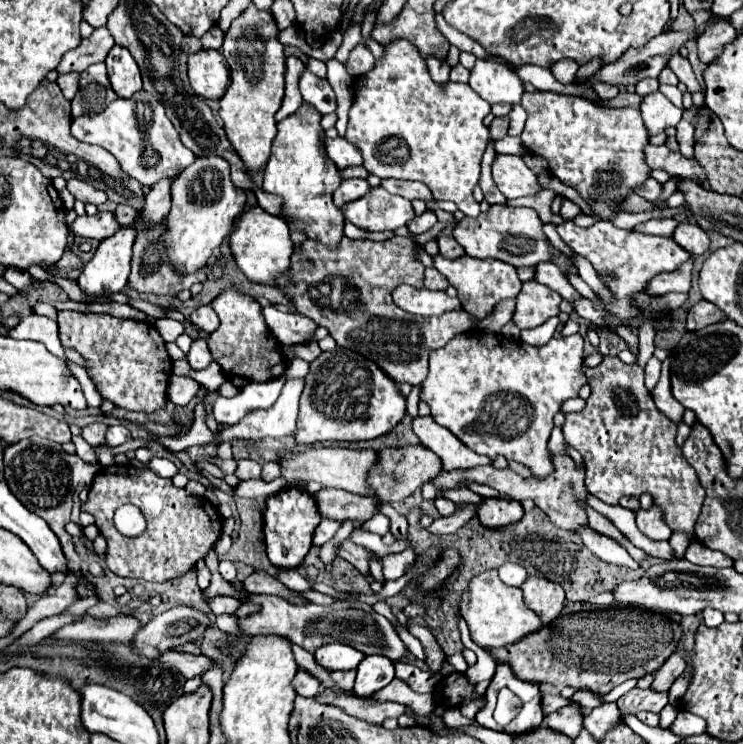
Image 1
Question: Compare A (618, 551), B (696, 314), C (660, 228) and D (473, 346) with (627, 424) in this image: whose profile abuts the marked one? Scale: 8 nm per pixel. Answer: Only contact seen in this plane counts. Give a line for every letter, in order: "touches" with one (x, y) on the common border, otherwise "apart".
A: apart
B: apart
C: apart
D: touches (585, 375)

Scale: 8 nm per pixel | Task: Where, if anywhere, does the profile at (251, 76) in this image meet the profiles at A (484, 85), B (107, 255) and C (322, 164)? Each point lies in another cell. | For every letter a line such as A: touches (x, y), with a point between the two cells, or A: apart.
A: apart
B: apart
C: touches (271, 144)

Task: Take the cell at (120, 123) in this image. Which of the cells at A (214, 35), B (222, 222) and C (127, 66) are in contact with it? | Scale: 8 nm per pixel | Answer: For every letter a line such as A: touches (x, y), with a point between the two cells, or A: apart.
A: apart
B: touches (185, 167)
C: touches (130, 96)

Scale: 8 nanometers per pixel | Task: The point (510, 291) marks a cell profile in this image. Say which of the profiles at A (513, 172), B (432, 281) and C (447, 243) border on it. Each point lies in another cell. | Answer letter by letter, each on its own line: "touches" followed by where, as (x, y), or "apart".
A: apart
B: touches (442, 274)
C: touches (449, 257)

